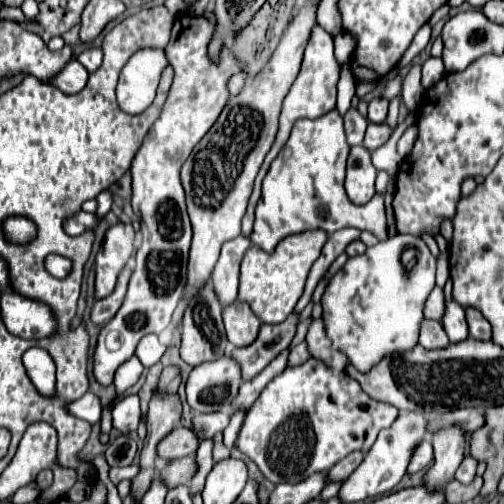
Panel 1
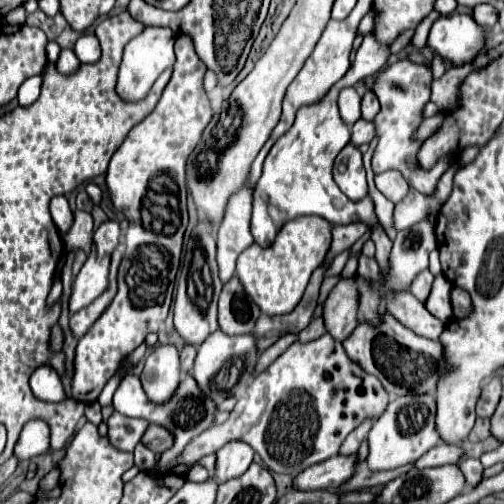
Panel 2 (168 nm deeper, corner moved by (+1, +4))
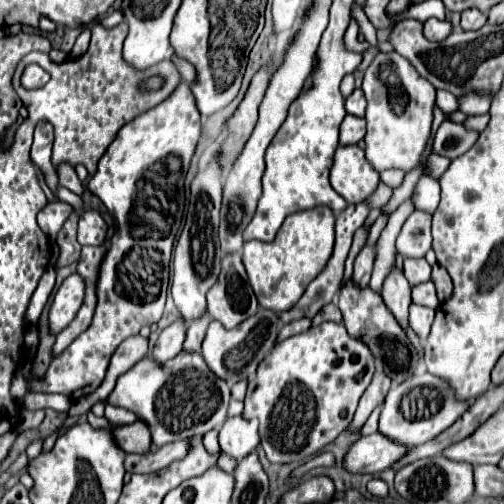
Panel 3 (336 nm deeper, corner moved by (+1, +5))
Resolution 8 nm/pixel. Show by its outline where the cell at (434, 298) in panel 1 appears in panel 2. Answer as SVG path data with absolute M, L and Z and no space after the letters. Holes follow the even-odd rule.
M425 271L425 273L417 275L417 281L413 281L413 285L411 285L411 293L413 293L421 303L425 303L425 301L429 299L433 279L435 279L435 277L433 277L429 271Z

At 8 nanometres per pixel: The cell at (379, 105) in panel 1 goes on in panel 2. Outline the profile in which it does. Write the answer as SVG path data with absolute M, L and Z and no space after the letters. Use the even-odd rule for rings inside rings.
M367 91L365 97L363 97L363 101L361 101L361 115L363 115L363 119L373 121L375 115L379 113L379 109L381 109L381 107L379 107L377 95L375 95L373 91Z

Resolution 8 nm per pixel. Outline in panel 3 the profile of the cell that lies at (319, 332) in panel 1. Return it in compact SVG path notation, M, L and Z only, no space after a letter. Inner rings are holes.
M375 244L363 246L359 256L355 258L355 268L353 268L353 280L357 286L361 286L361 288L369 286L373 262L375 262Z

